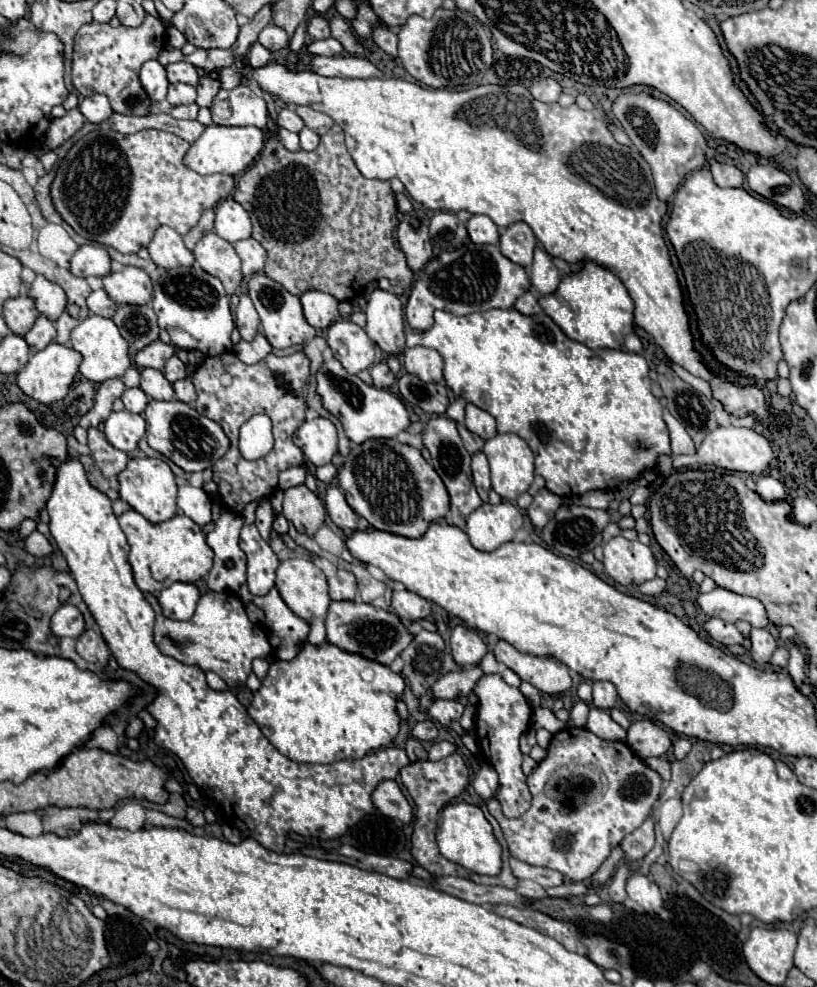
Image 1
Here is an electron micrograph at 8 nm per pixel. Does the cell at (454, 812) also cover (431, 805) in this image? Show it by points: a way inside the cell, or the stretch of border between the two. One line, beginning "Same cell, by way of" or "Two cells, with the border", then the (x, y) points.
Two cells, with the border (459, 800), (449, 803), (440, 812), (436, 826), (436, 842), (441, 855), (445, 859), (462, 865), (470, 872)

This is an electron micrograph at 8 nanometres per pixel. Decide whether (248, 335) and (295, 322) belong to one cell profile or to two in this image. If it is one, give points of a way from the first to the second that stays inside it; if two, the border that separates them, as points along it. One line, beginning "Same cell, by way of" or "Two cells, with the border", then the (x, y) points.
Two cells, with the border (244, 292), (247, 295), (249, 295), (251, 301), (253, 302), (253, 305), (255, 306), (255, 309), (257, 310), (257, 313), (259, 314), (261, 333)

